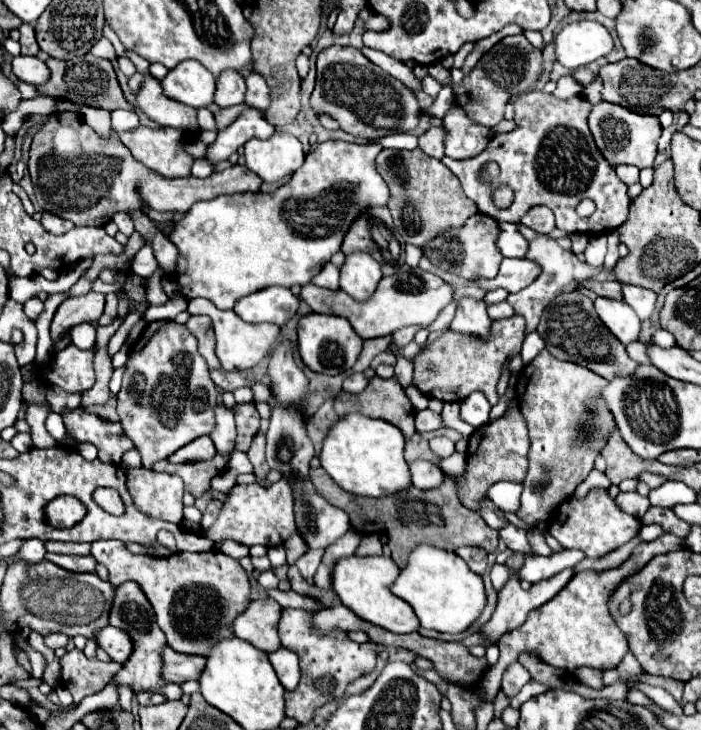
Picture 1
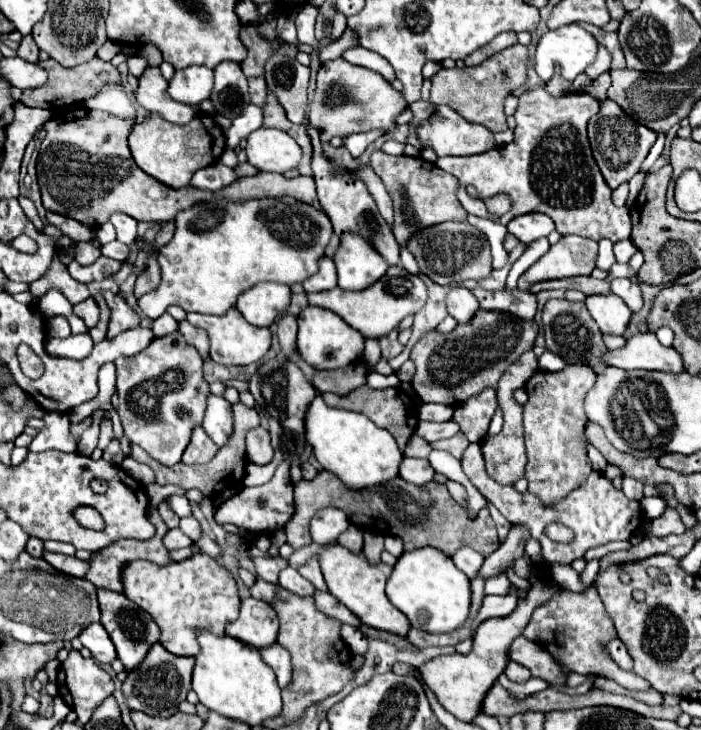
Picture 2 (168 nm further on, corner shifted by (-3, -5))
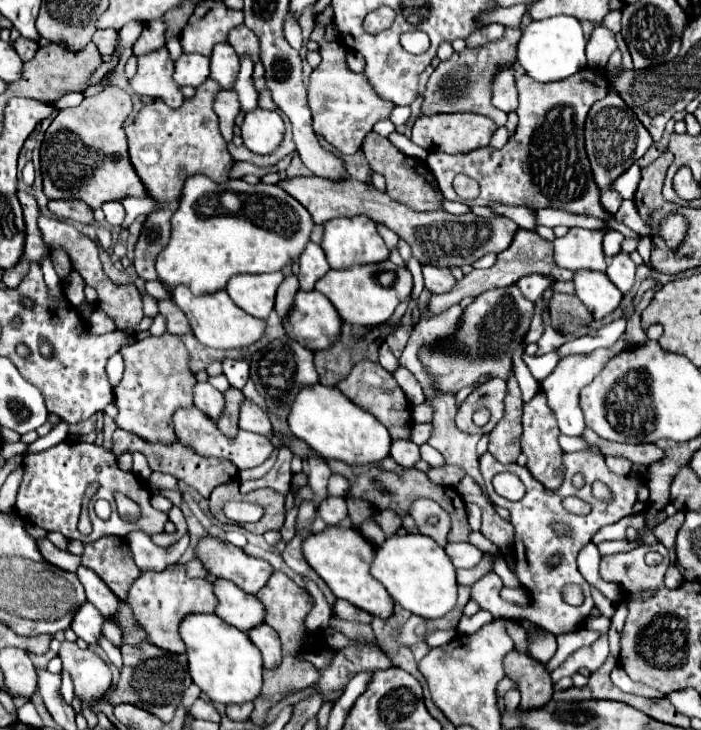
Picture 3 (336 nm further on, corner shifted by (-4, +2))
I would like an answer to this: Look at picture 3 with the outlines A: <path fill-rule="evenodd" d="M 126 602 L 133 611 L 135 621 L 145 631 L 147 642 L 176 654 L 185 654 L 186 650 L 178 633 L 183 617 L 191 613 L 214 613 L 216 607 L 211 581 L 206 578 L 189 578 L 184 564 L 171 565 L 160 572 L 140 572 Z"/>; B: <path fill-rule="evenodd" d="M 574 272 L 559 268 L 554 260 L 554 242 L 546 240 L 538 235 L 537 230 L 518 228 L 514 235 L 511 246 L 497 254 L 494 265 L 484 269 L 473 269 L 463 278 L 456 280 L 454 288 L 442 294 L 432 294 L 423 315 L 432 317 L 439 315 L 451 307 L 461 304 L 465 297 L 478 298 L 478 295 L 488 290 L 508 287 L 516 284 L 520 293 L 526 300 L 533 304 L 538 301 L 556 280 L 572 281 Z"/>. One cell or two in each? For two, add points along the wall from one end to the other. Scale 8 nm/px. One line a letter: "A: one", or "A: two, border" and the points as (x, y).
A: one
B: two, border (556, 279), (550, 275), (531, 273), (522, 276), (516, 283)

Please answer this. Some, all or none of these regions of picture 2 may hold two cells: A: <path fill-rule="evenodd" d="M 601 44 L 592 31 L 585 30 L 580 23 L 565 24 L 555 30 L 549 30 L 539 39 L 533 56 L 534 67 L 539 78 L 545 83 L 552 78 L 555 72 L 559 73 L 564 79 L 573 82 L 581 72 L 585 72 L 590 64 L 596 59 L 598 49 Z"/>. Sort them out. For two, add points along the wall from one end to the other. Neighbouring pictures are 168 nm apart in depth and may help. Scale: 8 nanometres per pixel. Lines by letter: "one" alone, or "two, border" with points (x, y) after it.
A: one

